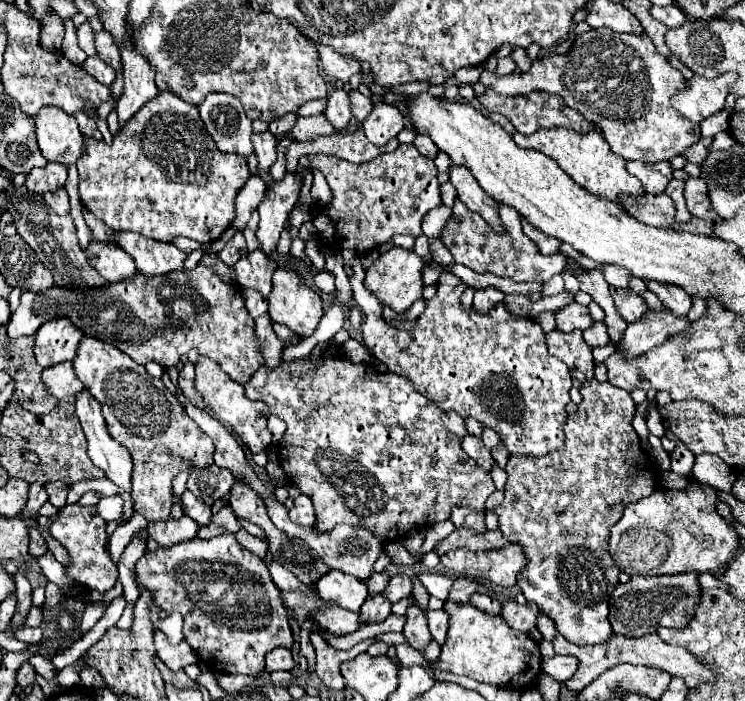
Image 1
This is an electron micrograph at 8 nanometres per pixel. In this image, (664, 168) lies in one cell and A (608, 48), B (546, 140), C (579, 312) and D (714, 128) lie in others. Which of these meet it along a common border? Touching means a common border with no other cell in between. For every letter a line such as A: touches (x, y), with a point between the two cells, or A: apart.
A: touches (648, 163)
B: touches (635, 177)
C: apart
D: apart

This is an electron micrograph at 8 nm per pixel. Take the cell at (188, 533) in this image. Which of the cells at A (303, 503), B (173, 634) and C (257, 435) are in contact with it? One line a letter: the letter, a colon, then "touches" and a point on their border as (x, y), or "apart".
A: apart
B: apart
C: apart

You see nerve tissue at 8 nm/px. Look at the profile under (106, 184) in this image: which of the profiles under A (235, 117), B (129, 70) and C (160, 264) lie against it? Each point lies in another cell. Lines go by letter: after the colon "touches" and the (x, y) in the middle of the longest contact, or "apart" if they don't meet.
A: touches (213, 139)
B: touches (139, 109)
C: touches (144, 235)

